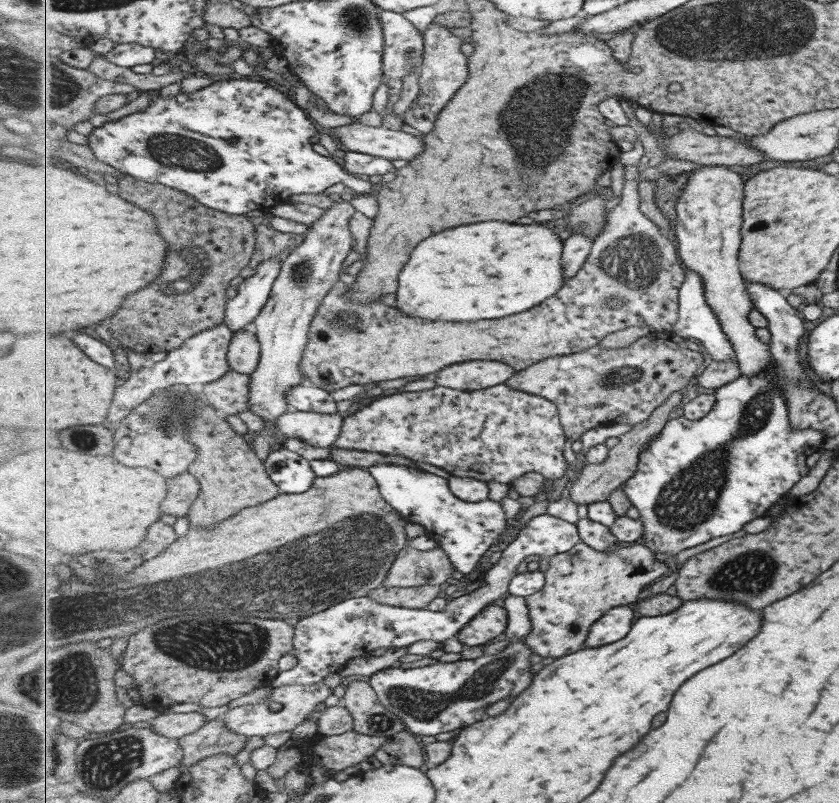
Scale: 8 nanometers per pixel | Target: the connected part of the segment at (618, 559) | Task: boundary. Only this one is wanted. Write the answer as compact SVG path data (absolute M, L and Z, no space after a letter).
M645 532L632 544L622 544L621 547L613 547L609 551L599 551L591 545L581 541L570 551L562 552L549 558L549 568L546 573L546 585L541 591L526 597L529 605L529 615L533 621L533 630L529 636L524 637L525 644L544 658L545 662L561 657L569 656L585 648L589 631L599 618L602 618L617 606L637 603L639 594L653 584L661 576L671 575L671 568L665 562L659 562L655 551L645 545Z

